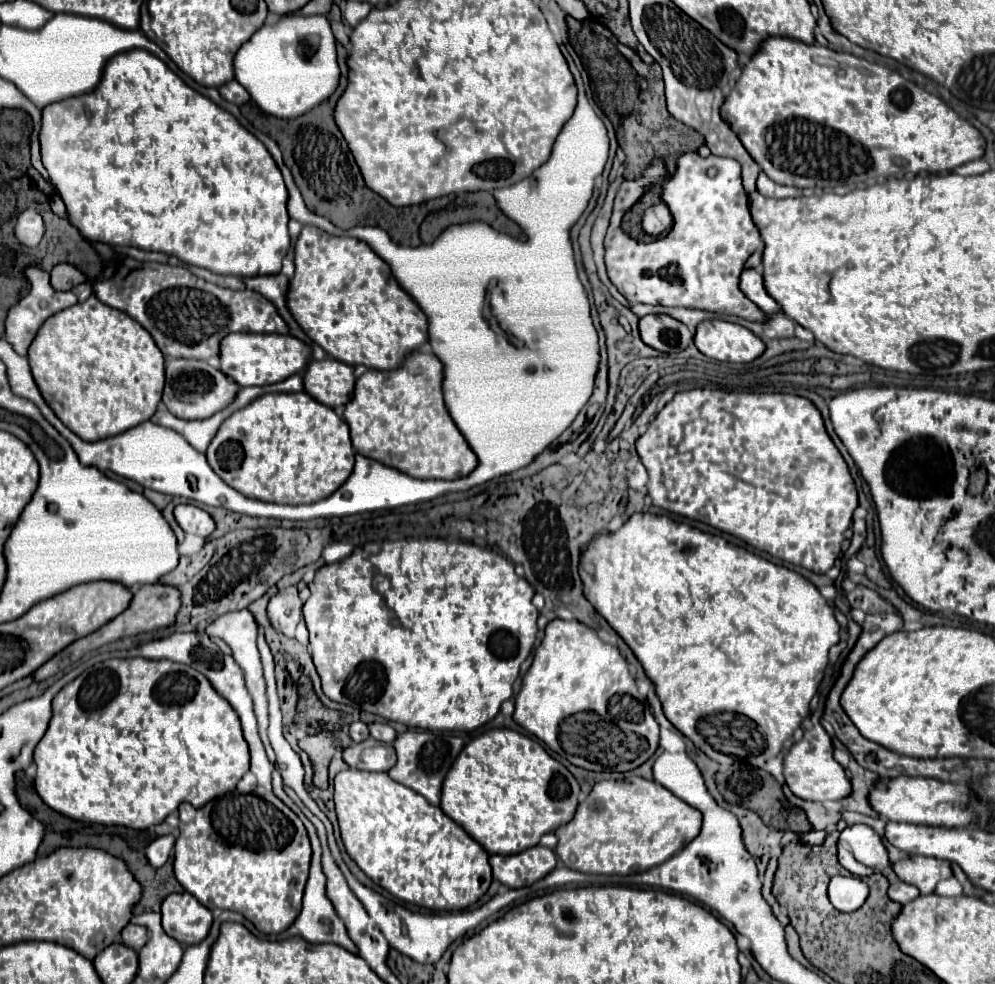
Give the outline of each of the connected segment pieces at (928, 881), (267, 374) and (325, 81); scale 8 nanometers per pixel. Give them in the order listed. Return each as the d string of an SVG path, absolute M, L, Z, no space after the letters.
M910 856L894 864L894 872L908 884L914 884L920 894L932 894L940 880L952 878L950 862L928 858L928 856Z
M228 334L222 344L222 372L242 386L266 386L282 382L302 372L312 362L312 348L294 336L254 336Z
M288 16L266 22L234 58L234 78L270 116L292 120L328 100L340 82L336 40L326 16Z

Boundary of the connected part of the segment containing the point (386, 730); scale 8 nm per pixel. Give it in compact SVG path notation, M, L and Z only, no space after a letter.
M372 724L372 726L370 726L370 736L376 738L376 740L382 740L382 742L386 742L386 744L392 744L398 734L396 734L396 730L394 730L392 726L388 726L388 724Z

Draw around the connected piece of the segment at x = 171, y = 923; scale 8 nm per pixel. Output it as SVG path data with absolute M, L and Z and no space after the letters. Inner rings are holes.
M170 894L162 904L162 926L180 944L200 944L212 924L212 912L192 894Z

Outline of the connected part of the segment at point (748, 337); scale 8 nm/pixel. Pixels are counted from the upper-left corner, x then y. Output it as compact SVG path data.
M724 320L700 322L694 334L694 344L712 360L736 364L748 364L760 358L766 350L766 344L748 328Z

